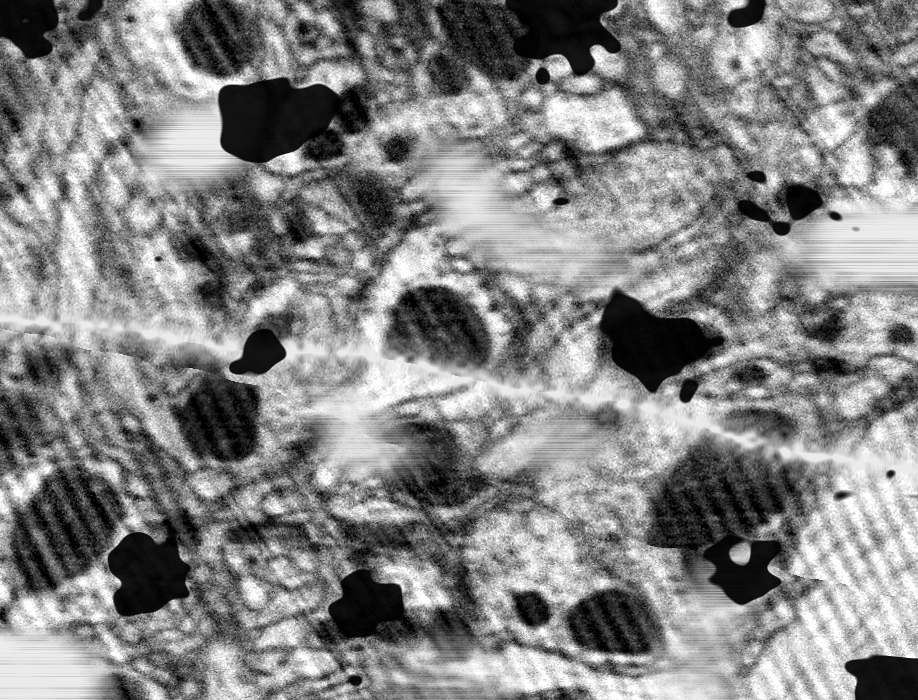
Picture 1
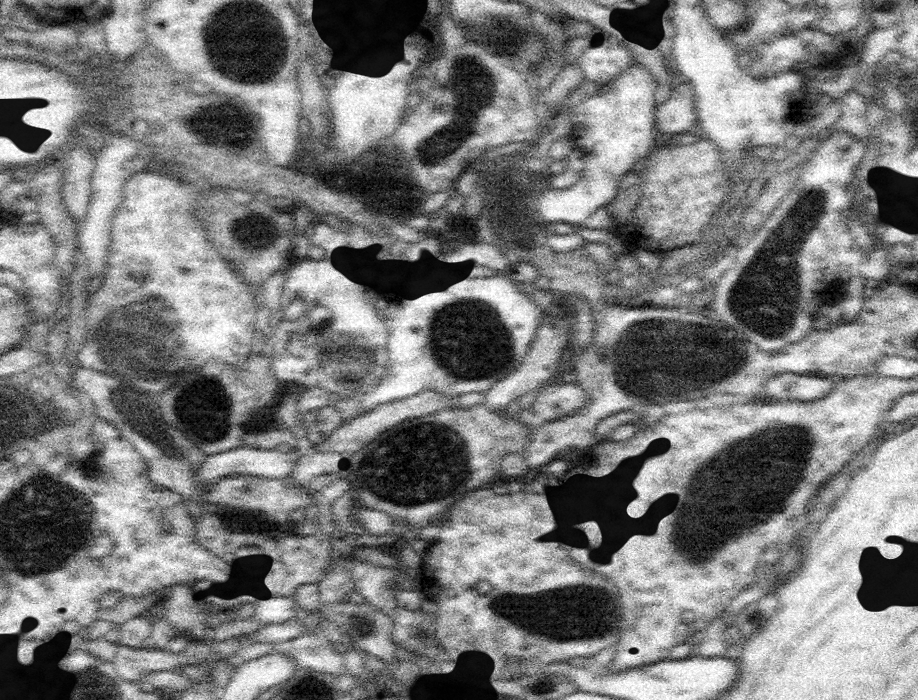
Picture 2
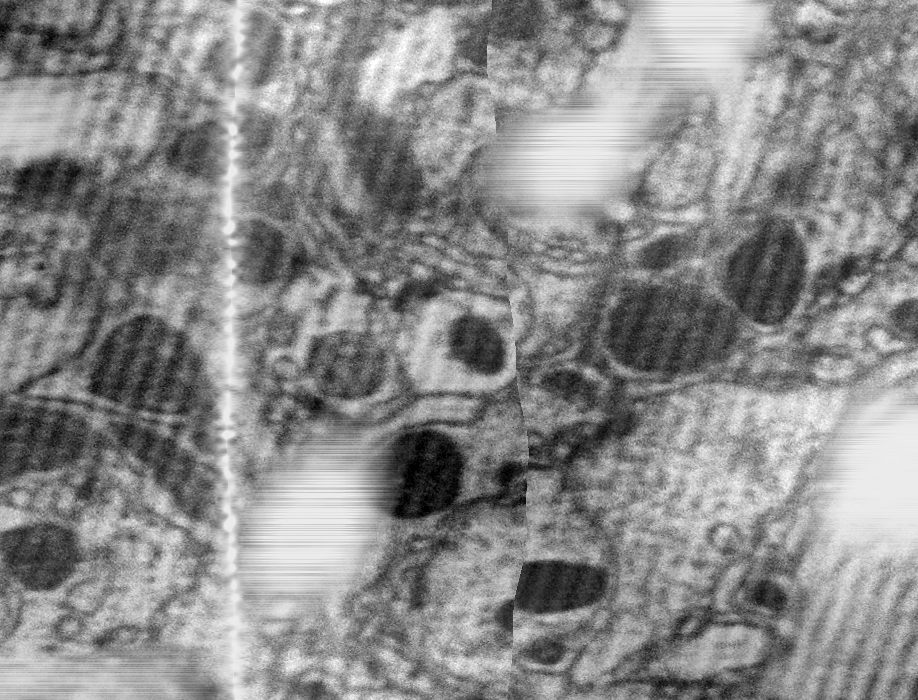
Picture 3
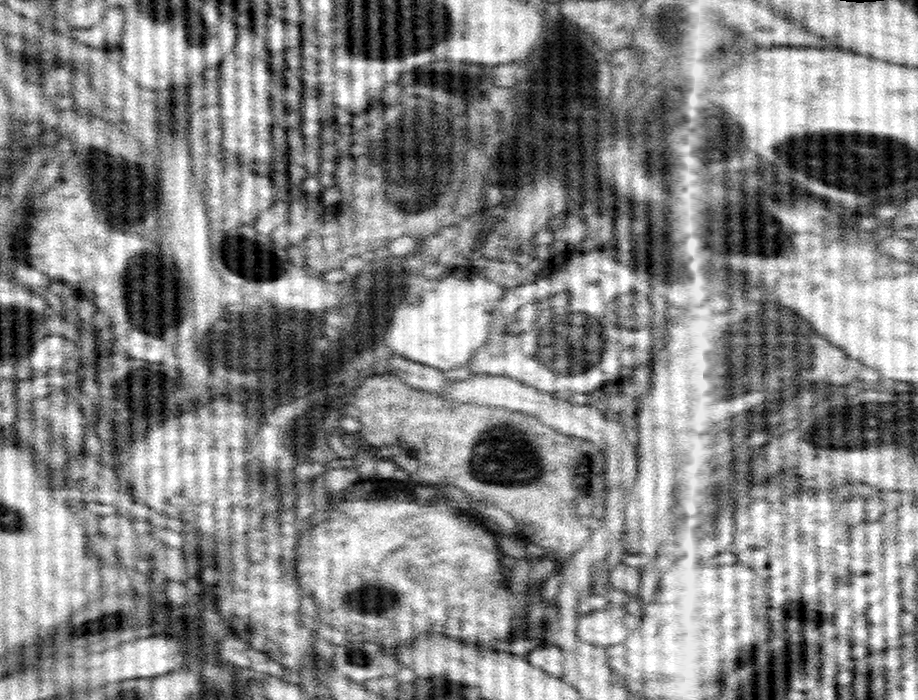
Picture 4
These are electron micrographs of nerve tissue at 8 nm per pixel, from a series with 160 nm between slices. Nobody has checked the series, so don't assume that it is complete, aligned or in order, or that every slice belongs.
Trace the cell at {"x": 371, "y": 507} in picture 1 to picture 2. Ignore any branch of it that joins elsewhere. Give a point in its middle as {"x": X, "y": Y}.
{"x": 278, "y": 497}

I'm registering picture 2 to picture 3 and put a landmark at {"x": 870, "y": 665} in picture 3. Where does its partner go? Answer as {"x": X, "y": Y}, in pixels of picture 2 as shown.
{"x": 870, "y": 691}

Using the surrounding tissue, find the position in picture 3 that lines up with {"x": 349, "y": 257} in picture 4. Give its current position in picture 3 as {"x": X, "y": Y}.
{"x": 569, "y": 243}

